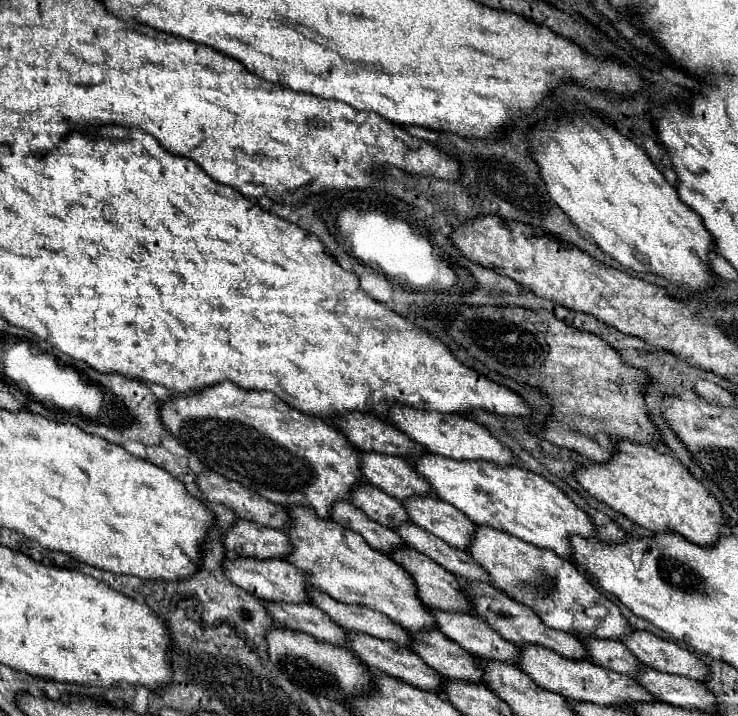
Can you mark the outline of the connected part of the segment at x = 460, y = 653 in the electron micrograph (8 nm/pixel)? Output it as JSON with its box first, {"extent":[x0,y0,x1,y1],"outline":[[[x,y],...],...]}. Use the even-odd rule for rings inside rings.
{"extent":[412,630,484,684],"outline":[[[440,630],[418,632],[414,636],[420,640],[420,644],[416,644],[412,650],[416,650],[422,660],[428,660],[428,664],[432,664],[432,668],[436,668],[442,676],[450,680],[482,684],[484,668],[480,658],[464,650],[454,640],[446,638]]]}

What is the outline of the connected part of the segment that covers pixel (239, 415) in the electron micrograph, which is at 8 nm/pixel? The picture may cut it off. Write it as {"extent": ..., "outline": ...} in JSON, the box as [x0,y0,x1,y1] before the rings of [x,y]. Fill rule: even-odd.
{"extent":[162,382,364,520],"outline":[[[220,382],[190,396],[174,396],[172,400],[164,402],[162,422],[168,432],[190,448],[192,454],[198,456],[210,470],[256,490],[260,496],[276,504],[310,506],[324,520],[330,520],[332,504],[348,500],[352,488],[364,482],[360,470],[360,450],[350,444],[350,440],[338,428],[326,420],[290,408],[272,392],[246,392],[232,382]]]}

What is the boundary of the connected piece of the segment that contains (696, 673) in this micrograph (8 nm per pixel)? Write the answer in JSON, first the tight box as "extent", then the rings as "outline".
{"extent":[622,630,708,680],"outline":[[[634,630],[632,634],[624,636],[622,642],[634,652],[634,656],[640,658],[644,666],[650,666],[658,672],[668,674],[680,674],[694,680],[708,680],[708,666],[704,660],[700,660],[694,652],[680,648],[678,644],[658,638],[650,632]]]}

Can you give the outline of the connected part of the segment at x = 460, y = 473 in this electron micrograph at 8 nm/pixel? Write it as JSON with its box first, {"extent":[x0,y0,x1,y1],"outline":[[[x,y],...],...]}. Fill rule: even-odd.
{"extent":[410,454,596,562],"outline":[[[428,454],[424,456],[424,460],[410,462],[432,484],[432,490],[440,500],[454,504],[480,526],[492,526],[528,544],[548,548],[570,562],[574,562],[570,536],[596,538],[596,524],[592,522],[592,518],[584,510],[580,510],[556,484],[534,472],[518,466],[496,468],[496,464],[488,464],[484,460],[460,462],[438,454]]]}

